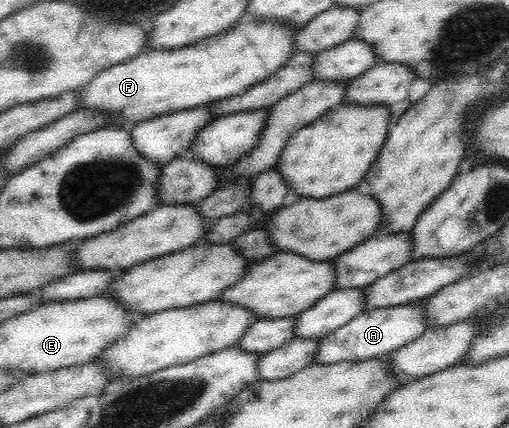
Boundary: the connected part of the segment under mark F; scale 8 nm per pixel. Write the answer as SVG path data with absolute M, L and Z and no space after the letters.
M243 16L235 26L204 38L191 46L180 49L151 49L139 56L101 70L89 84L77 89L79 100L75 111L93 109L107 115L105 128L131 127L135 122L147 121L170 115L184 110L194 109L211 102L217 102L221 98L231 98L237 94L247 92L251 86L265 82L269 76L273 76L277 70L289 64L289 60L295 56L297 49L293 47L295 32L299 27L291 27L277 19Z

